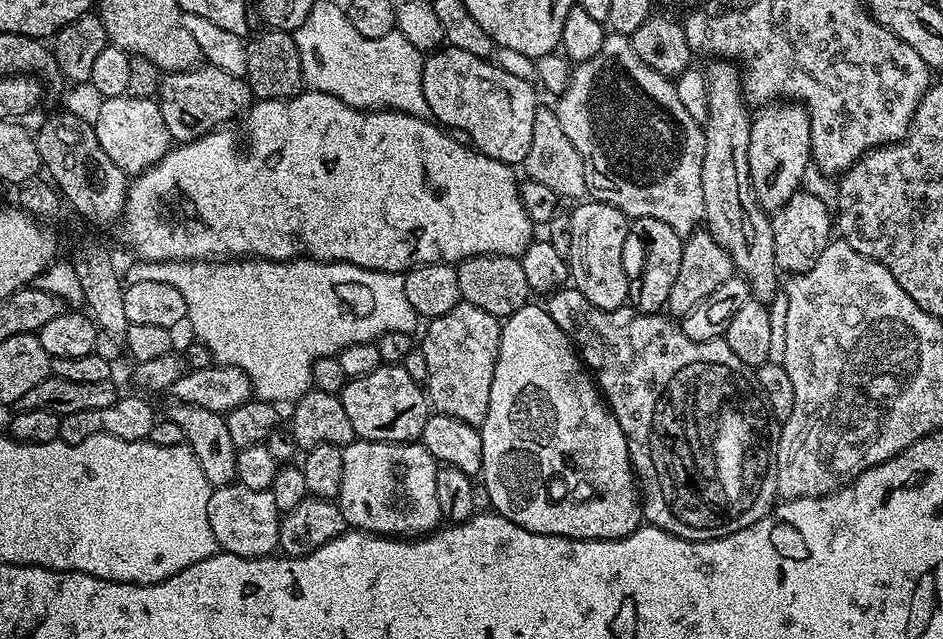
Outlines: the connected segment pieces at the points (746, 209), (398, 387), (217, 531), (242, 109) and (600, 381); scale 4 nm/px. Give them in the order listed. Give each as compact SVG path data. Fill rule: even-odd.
M717 59L709 64L712 65L706 68L708 118L702 124L702 198L706 228L730 254L732 267L747 282L749 293L761 302L771 302L778 289L778 269L774 258L772 222L769 213L757 204L750 182L750 108L744 99L742 80L737 69L727 60Z
M381 363L370 374L351 377L339 392L342 410L350 417L361 440L375 440L377 444L407 444L419 441L430 415L425 389L410 378L403 363Z
M239 482L213 487L210 494L210 530L223 551L242 558L271 556L280 548L280 518L271 490L250 490Z
M197 66L187 72L167 73L160 82L158 103L162 122L166 122L173 141L187 142L217 131L235 116L243 117L252 107L254 97L245 77L226 74L226 70L211 66Z
M575 286L557 288L547 297L547 300L546 307L550 318L554 318L554 322L558 322L560 329L567 334L572 347L576 349L576 355L584 361L584 367L594 377L618 426L622 426L622 434L628 443L628 452L632 456L632 466L642 493L642 516L651 527L661 528L663 532L683 540L720 540L738 530L746 530L754 526L754 522L758 522L766 513L772 511L778 500L776 494L778 421L768 411L755 379L747 371L741 370L745 367L742 358L738 358L738 354L730 350L730 346L723 338L694 342L694 338L686 338L686 334L675 319L655 312L639 312L635 306L602 310L591 304Z

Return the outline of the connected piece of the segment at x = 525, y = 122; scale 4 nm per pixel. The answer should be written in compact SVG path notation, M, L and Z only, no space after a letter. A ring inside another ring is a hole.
M444 46L441 52L434 53L432 57L429 55L422 70L422 94L426 94L431 119L445 129L465 132L471 147L477 152L509 166L523 165L530 150L530 138L534 135L534 114L538 107L536 92L532 87L533 81L506 74L506 70L499 68L491 59L466 54L466 50L451 46Z

